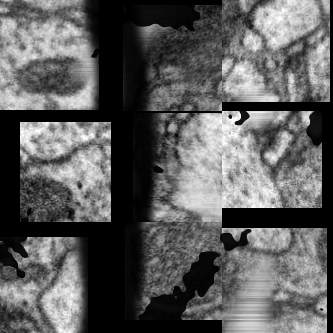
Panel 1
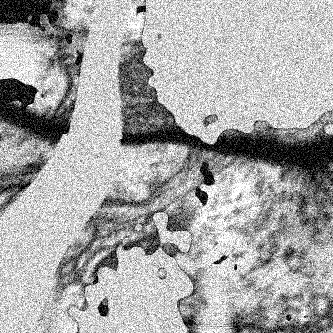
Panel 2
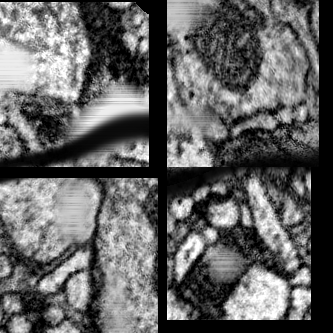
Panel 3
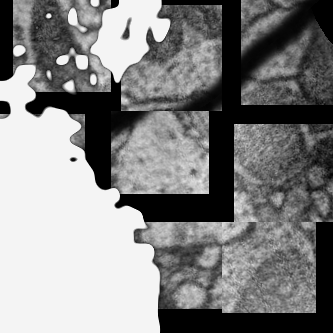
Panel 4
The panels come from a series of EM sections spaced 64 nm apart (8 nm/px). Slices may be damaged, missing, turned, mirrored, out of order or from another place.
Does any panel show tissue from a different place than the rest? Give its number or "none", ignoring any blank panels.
2

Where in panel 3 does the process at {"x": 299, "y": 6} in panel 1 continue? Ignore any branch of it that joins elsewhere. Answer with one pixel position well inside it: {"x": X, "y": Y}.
{"x": 255, "y": 306}

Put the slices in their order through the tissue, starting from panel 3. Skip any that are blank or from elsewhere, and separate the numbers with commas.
3, 4, 1

